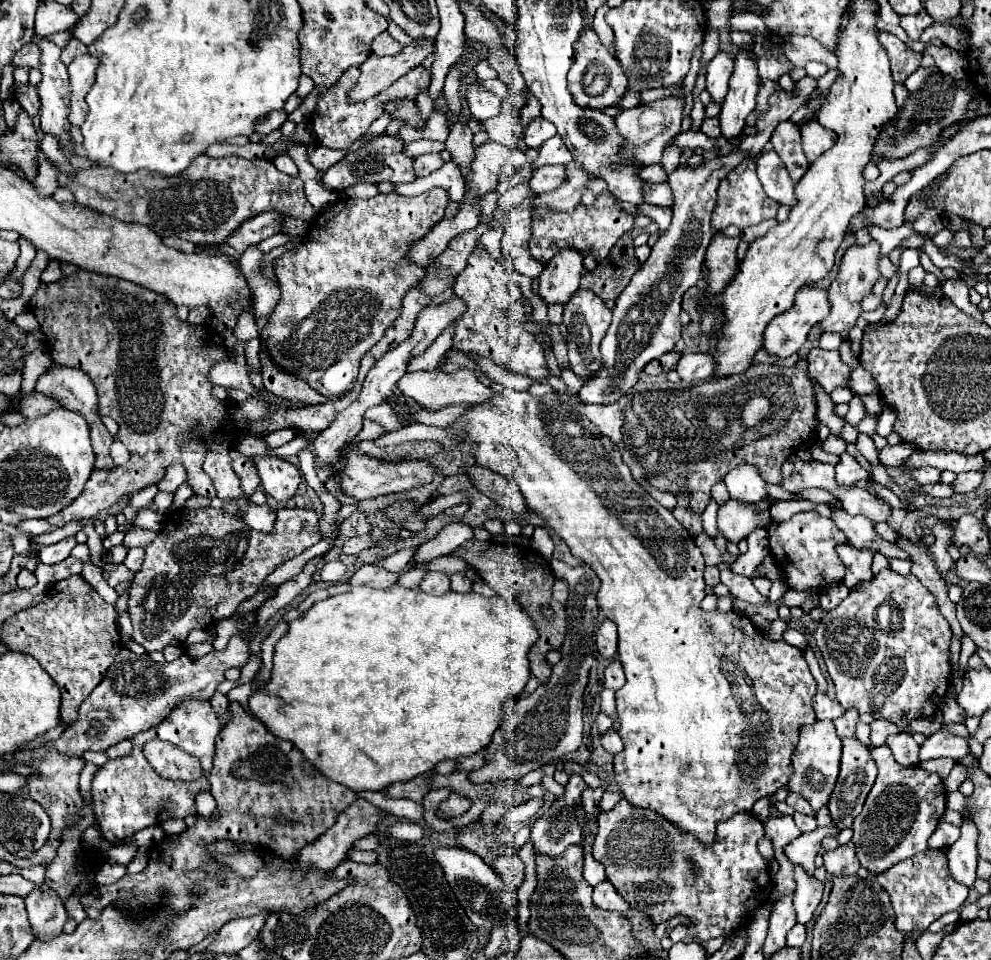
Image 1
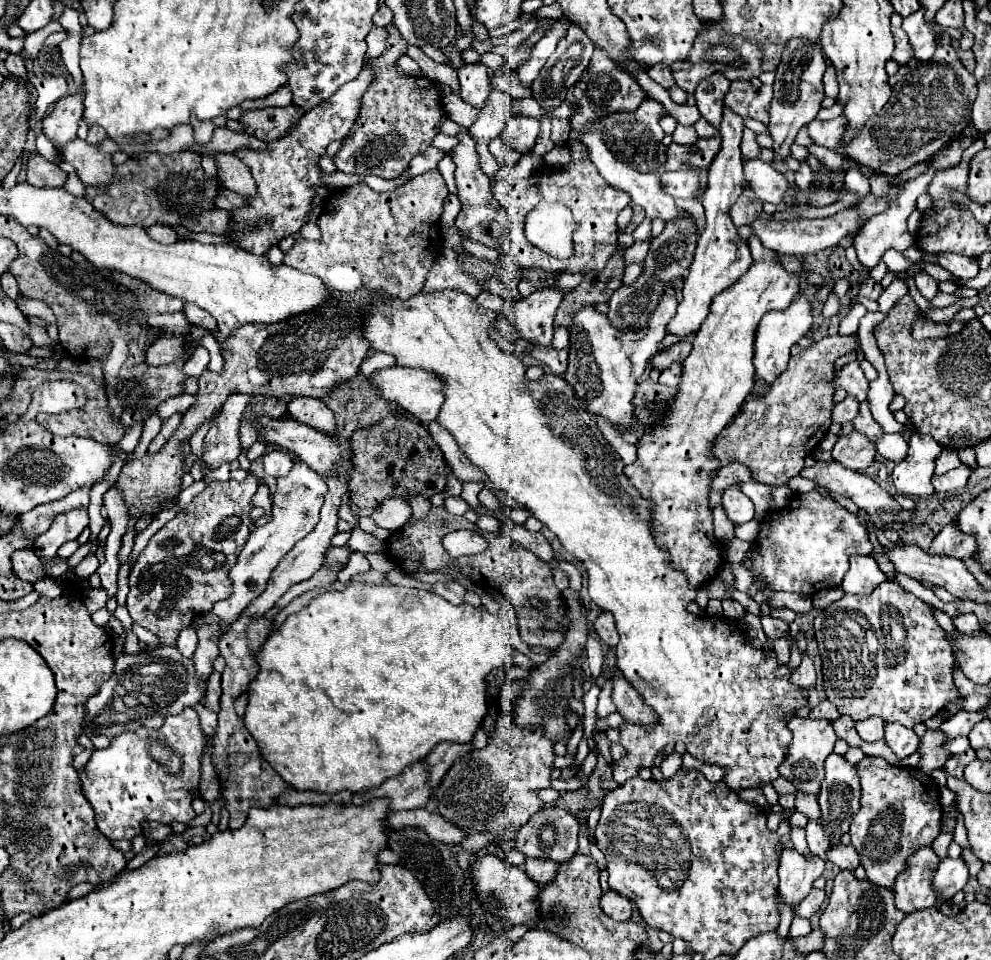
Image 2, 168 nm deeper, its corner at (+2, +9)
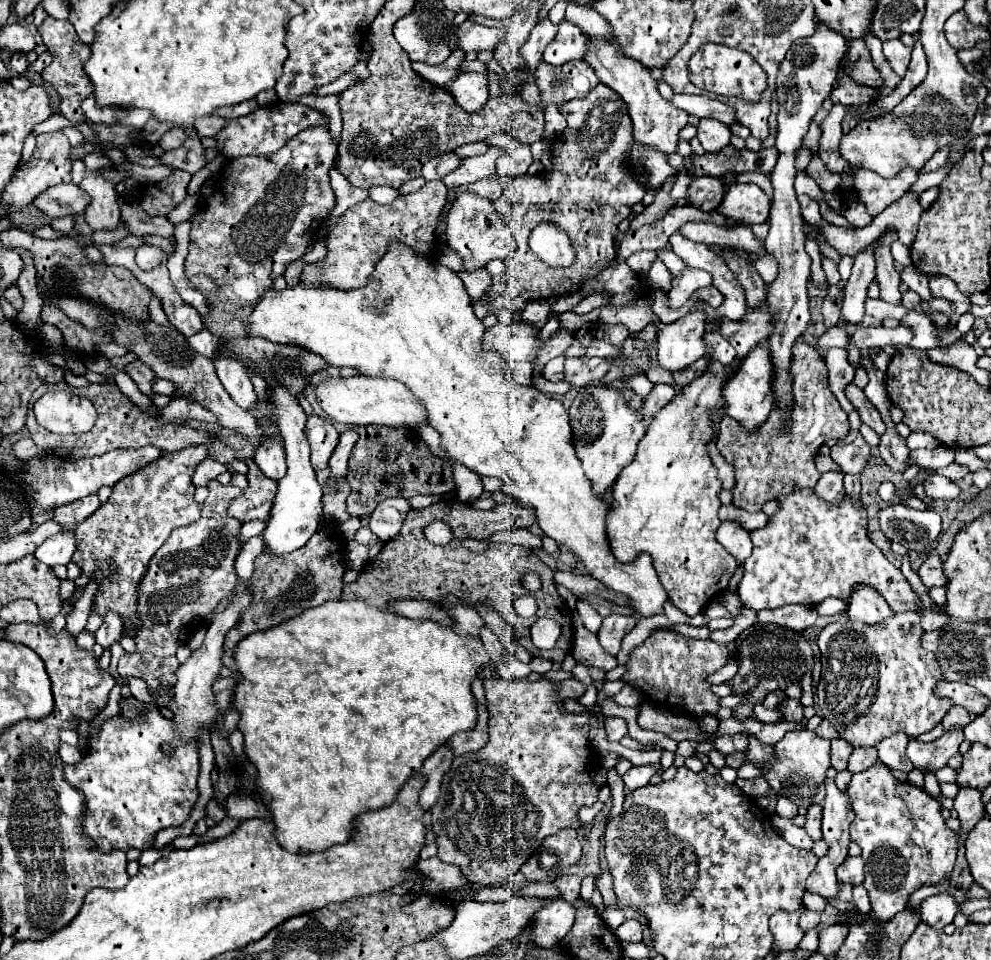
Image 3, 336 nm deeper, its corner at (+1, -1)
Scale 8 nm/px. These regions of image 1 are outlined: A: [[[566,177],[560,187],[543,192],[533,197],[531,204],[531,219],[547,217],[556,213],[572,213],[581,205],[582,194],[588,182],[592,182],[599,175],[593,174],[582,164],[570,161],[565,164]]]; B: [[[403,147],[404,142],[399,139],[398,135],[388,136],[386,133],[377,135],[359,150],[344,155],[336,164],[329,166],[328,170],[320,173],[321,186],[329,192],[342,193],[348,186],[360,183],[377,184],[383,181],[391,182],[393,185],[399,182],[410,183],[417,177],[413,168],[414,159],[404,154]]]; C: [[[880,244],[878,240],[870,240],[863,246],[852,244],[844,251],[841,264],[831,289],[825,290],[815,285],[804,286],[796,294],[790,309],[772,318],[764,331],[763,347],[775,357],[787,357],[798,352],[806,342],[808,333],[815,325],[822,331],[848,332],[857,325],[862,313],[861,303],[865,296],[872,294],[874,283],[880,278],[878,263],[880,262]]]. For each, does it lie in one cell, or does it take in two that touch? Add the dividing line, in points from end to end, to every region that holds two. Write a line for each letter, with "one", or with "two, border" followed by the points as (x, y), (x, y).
A: one
B: one
C: two, border (830, 290), (830, 313), (818, 324)

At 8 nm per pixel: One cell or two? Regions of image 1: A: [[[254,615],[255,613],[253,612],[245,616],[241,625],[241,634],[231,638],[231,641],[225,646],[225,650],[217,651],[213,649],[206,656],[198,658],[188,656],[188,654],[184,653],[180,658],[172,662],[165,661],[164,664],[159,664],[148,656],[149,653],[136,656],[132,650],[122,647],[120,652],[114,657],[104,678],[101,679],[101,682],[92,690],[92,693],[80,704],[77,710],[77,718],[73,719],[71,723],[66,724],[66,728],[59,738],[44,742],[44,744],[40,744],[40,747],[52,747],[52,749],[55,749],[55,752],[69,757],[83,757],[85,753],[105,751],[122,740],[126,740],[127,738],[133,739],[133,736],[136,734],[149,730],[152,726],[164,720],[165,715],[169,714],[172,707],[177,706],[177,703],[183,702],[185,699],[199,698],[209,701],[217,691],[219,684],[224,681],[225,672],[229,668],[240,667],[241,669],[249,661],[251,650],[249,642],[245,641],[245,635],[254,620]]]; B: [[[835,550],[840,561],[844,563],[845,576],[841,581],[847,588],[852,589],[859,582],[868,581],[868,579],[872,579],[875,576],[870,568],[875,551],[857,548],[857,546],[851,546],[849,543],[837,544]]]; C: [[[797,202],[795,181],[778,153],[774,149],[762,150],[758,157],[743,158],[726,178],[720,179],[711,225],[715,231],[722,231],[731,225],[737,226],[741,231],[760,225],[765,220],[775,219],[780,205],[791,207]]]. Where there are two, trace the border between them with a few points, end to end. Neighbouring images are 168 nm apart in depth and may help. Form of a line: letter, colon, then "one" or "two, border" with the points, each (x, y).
A: one
B: one
C: two, border (755, 157), (756, 174), (763, 191), (780, 204)

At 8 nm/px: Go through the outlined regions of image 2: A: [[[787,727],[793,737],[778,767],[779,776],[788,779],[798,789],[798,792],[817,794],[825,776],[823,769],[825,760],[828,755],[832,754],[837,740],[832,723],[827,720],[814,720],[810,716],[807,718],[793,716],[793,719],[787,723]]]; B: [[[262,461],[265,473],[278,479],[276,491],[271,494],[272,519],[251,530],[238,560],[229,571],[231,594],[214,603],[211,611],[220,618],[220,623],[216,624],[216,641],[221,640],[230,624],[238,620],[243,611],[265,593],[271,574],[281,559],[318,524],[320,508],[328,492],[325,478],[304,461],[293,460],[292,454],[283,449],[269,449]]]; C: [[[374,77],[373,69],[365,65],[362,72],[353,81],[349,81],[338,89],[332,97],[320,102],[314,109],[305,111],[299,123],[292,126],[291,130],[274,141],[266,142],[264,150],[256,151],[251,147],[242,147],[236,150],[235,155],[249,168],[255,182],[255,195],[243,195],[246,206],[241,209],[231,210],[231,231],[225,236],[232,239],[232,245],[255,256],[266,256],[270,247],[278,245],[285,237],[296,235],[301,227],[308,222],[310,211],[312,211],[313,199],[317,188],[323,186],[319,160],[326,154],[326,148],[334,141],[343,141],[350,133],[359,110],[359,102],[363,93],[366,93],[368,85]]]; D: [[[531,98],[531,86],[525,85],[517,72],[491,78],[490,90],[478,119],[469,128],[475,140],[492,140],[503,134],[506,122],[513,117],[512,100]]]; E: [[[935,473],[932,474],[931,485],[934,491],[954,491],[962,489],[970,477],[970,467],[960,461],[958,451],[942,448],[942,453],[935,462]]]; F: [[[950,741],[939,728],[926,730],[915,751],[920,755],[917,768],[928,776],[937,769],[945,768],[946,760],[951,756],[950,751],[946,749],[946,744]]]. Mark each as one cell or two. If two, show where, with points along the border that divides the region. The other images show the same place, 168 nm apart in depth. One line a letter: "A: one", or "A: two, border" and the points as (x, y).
A: one
B: two, border (293, 460), (289, 471), (283, 476), (276, 477)
C: one
D: two, border (491, 84), (503, 90), (513, 99)
E: two, border (962, 465), (943, 473), (935, 473)
F: one

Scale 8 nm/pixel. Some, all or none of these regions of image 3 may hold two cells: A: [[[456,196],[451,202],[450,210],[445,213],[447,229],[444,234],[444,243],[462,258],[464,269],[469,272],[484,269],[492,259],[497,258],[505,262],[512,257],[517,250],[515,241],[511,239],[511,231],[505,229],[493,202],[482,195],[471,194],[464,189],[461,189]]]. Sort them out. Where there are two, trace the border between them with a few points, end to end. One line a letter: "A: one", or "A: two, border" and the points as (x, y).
A: one

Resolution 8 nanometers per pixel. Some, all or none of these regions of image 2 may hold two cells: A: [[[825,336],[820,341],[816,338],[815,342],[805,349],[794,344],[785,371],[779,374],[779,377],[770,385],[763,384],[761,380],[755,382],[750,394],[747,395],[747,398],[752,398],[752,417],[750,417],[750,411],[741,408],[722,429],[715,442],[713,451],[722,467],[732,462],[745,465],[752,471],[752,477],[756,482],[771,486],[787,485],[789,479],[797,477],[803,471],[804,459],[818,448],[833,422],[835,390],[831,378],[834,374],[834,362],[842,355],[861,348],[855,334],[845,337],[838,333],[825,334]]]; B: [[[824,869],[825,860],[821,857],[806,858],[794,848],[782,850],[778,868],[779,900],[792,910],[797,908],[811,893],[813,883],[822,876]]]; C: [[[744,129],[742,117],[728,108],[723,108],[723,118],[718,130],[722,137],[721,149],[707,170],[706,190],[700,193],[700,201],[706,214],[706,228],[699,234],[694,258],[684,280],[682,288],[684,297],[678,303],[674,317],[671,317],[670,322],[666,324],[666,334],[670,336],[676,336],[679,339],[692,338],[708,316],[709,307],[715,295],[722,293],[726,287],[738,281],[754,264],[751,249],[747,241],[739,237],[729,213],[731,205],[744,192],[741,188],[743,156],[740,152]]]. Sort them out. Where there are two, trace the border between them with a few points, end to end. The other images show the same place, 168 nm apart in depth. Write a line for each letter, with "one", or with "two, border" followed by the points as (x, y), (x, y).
A: one
B: one
C: one

